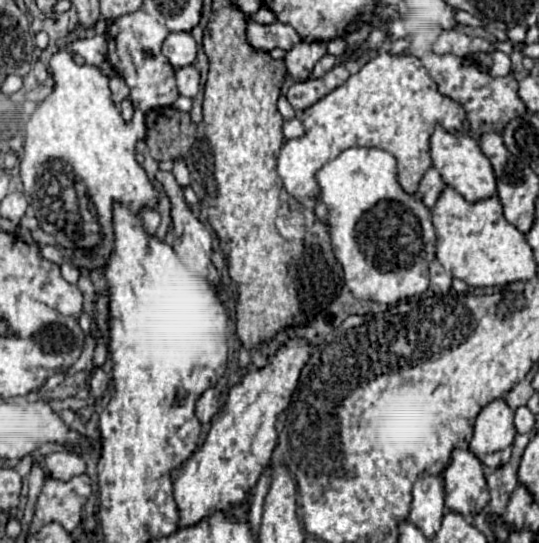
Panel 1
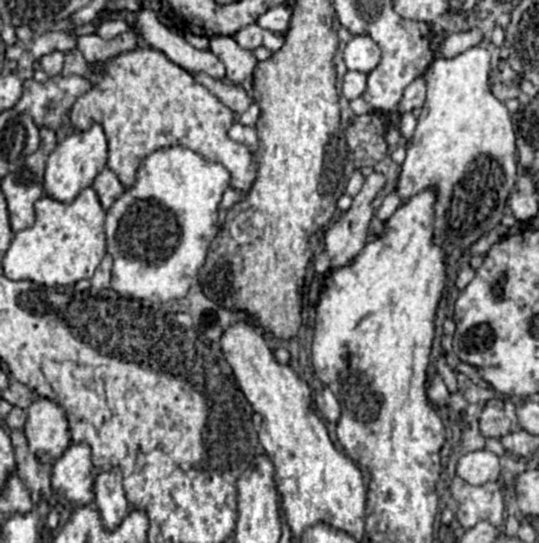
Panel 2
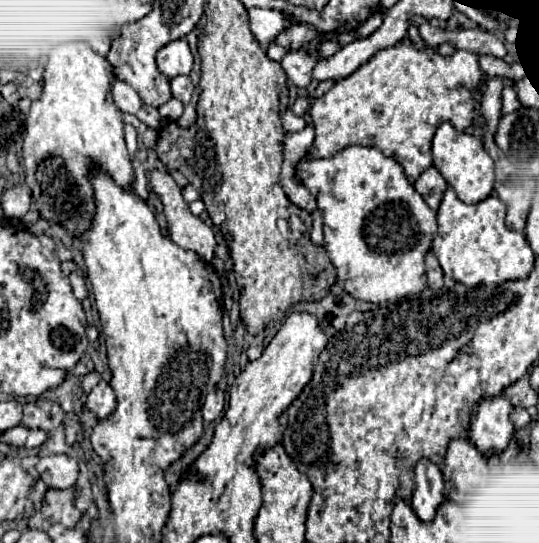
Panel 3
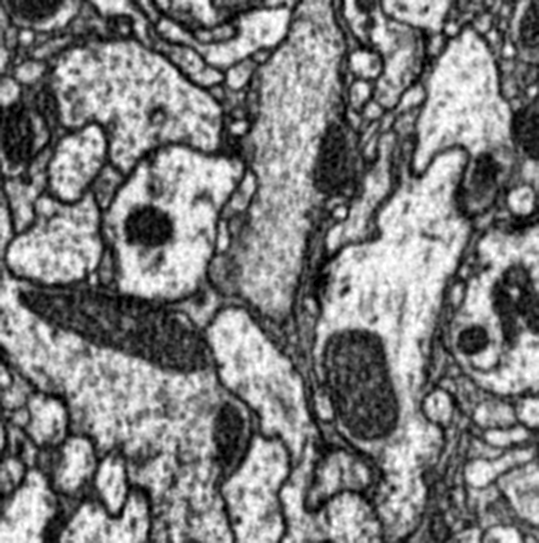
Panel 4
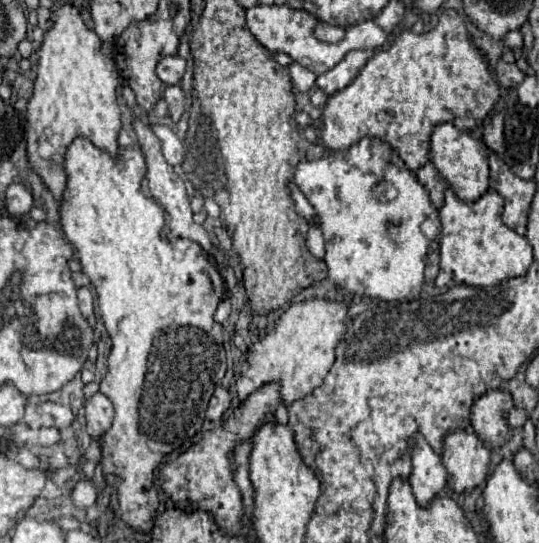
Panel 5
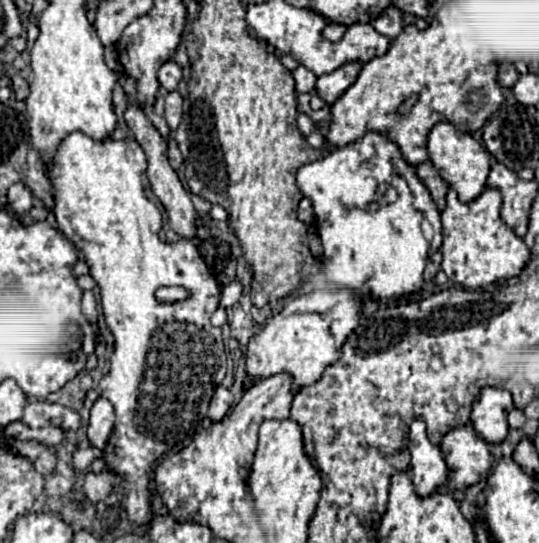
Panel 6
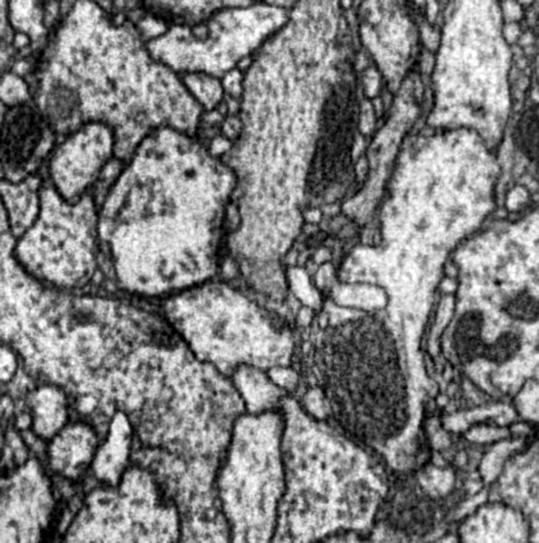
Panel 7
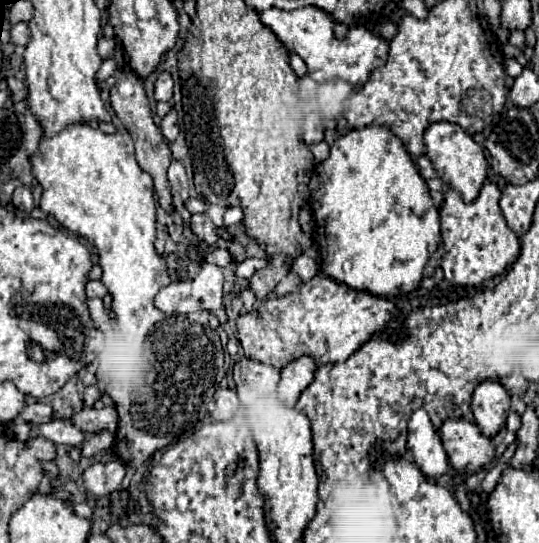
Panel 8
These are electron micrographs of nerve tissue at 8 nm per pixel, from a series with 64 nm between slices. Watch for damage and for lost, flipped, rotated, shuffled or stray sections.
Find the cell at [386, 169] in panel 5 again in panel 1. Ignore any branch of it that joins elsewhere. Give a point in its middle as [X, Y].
[384, 236]

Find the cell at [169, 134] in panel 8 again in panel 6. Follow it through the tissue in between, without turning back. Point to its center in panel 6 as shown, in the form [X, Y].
[173, 103]

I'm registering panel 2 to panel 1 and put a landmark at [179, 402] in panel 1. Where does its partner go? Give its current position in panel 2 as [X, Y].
[359, 402]

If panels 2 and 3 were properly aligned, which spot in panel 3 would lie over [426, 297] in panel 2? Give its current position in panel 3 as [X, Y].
[112, 297]

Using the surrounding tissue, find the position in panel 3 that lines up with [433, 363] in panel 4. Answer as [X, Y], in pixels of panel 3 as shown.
[105, 363]

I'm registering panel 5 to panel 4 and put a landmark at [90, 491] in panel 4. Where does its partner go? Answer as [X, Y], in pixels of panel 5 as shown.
[448, 491]

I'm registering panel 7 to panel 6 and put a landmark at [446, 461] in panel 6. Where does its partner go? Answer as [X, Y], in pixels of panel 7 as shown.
[92, 461]

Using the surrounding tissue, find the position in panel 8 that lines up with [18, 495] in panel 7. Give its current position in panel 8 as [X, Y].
[520, 495]

